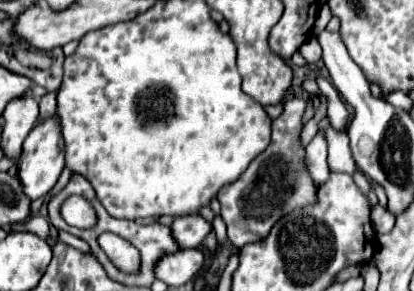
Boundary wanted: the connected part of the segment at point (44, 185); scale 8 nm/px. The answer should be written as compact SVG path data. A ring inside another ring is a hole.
M52 115L40 121L26 137L22 145L22 155L18 159L18 177L24 185L24 193L34 201L38 197L46 197L50 189L56 185L60 173L64 169L64 139L60 133L60 117Z

